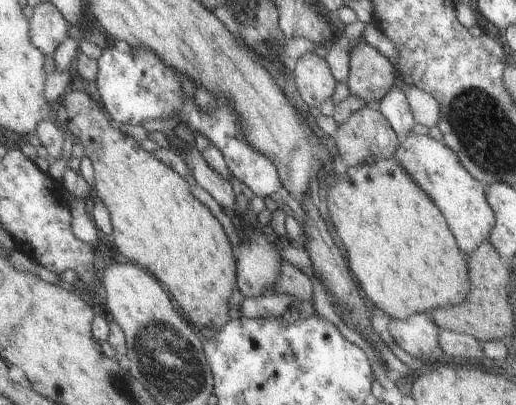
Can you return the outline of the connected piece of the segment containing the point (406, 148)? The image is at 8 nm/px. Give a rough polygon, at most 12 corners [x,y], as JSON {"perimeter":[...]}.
{"perimeter":[[429,135],[393,159],[437,205],[463,253],[496,219],[484,183]]}

